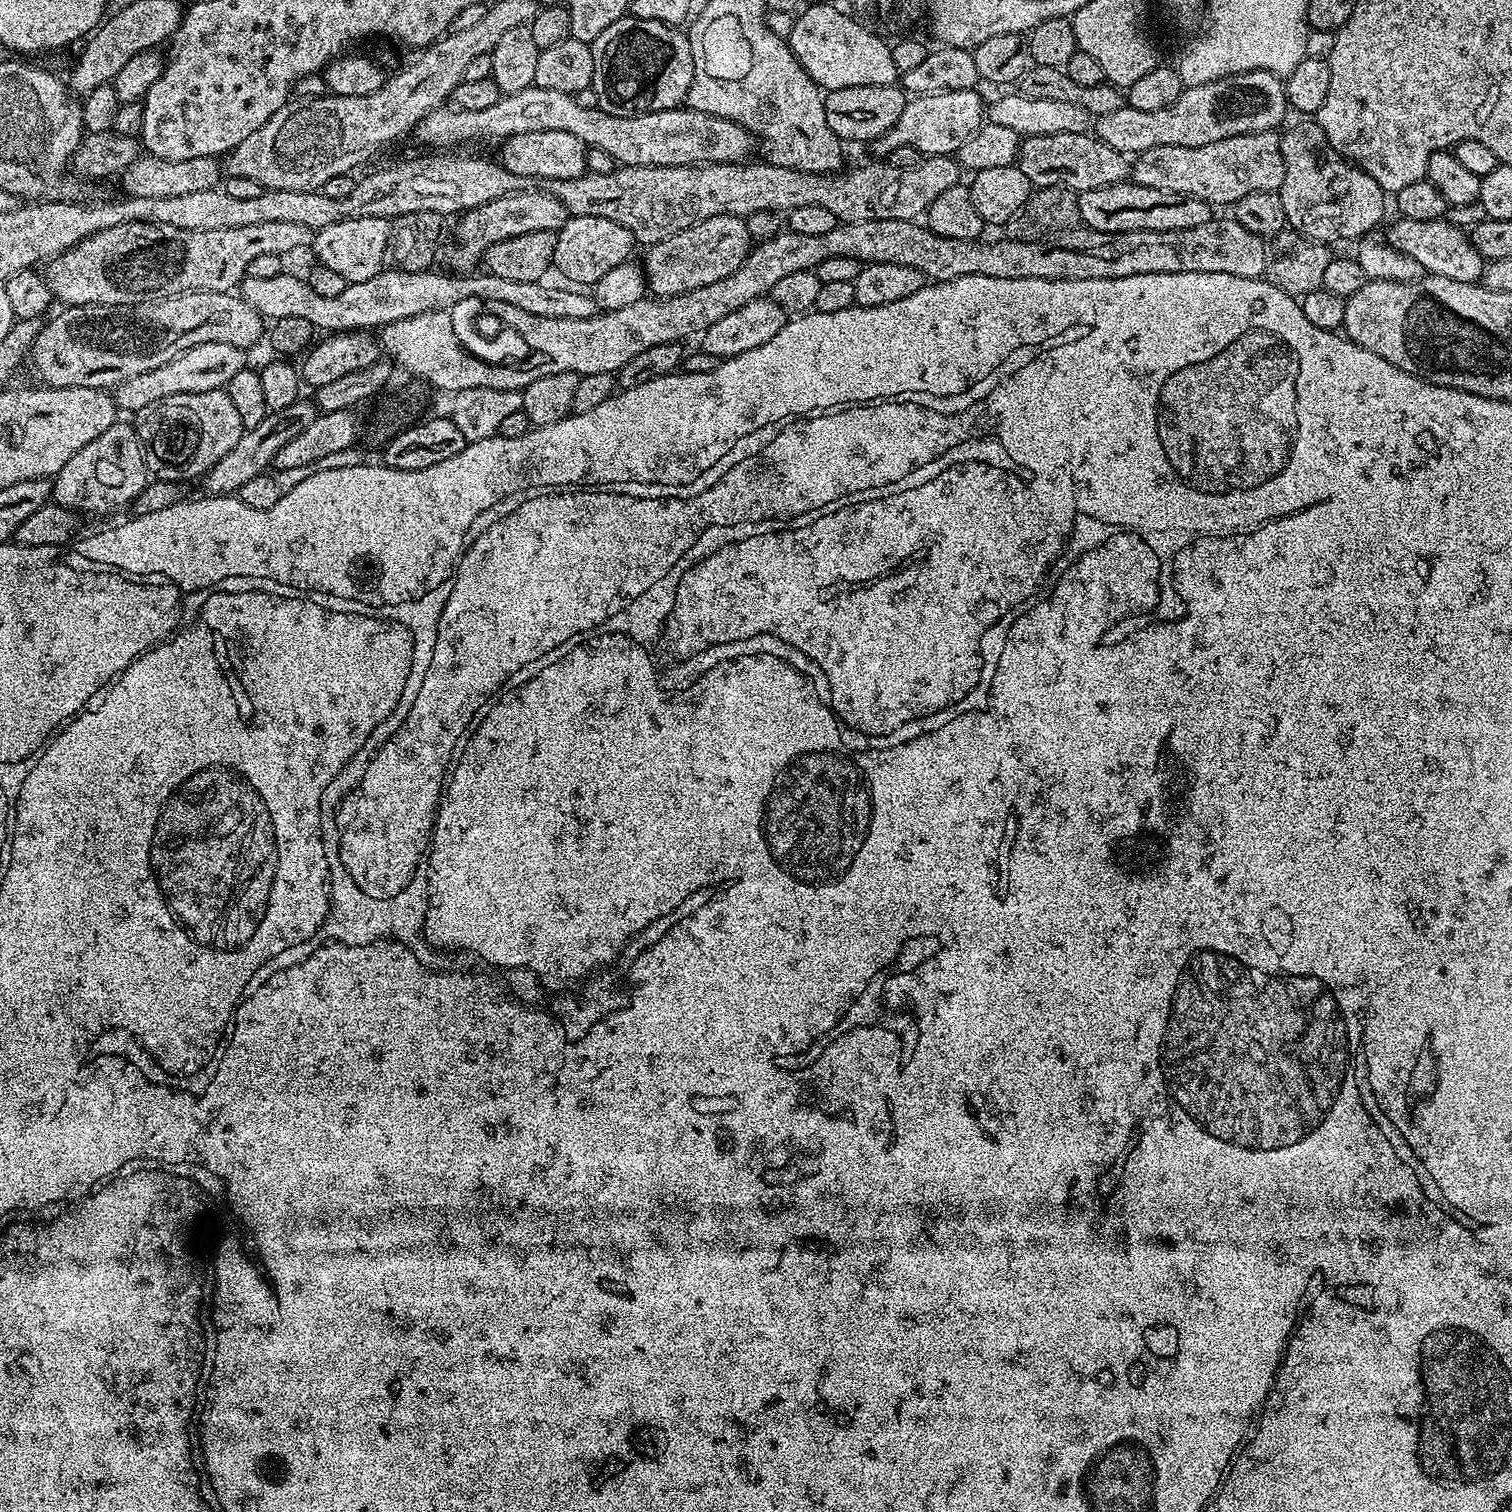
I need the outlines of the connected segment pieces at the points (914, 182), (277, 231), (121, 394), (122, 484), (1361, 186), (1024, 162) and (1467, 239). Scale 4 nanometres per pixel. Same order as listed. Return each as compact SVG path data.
M955 155L925 156L914 166L905 168L872 162L876 164L849 167L831 174L799 172L767 162L752 163L616 166L610 174L587 171L578 178L547 181L546 190L566 206L569 216L610 218L610 222L626 226L637 245L651 246L718 214L746 217L758 210L786 214L798 206L823 206L845 224L871 220L919 221L938 194L962 180L962 169Z
M130 222L122 226L110 226L110 230L102 230L82 242L78 242L70 250L66 250L61 256L55 256L47 261L42 275L50 286L53 297L61 300L61 305L75 306L78 304L109 304L110 306L122 306L123 304L149 304L155 300L169 300L171 296L181 296L187 292L232 292L240 281L248 275L250 261L259 258L262 254L278 254L287 257L288 252L295 248L307 249L314 239L313 229L295 222L258 222L255 226L234 226L234 230L178 230L178 226L166 226L158 222Z
M202 342L202 346L194 346L185 352L179 352L166 366L158 366L158 370L146 370L146 374L137 374L135 378L126 378L126 382L116 385L114 389L114 399L117 409L124 408L131 414L139 414L146 406L158 402L162 398L170 398L174 394L202 394L206 390L218 390L219 388L227 389L230 378L238 374L246 366L245 349L238 346L230 346L222 342Z
M124 422L110 426L110 430L98 434L94 442L82 446L82 450L78 450L78 454L74 454L74 458L70 458L70 462L66 462L66 466L62 466L62 470L58 470L58 474L51 477L50 483L51 499L74 513L97 512L98 515L104 516L107 512L118 511L119 508L127 509L150 483L148 463L144 461L144 451L135 427L131 423L124 424Z
M1310 122L1308 126L1298 126L1281 135L1280 149L1283 154L1283 164L1286 172L1283 175L1279 194L1282 206L1286 212L1289 227L1316 243L1335 244L1340 240L1358 240L1369 235L1384 216L1386 210L1386 193L1378 182L1366 174L1361 168L1349 163L1338 154L1325 137L1325 132L1319 125Z
M1088 132L1025 136L1020 143L1018 167L1026 178L1030 178L1033 189L1063 185L1077 194L1111 184L1123 184L1130 176L1129 157Z
M1396 218L1392 224L1390 243L1395 252L1414 258L1414 262L1418 262L1418 266L1422 266L1425 273L1471 284L1477 283L1483 277L1486 261L1473 246L1471 235L1463 227L1450 223L1448 219L1414 222Z

